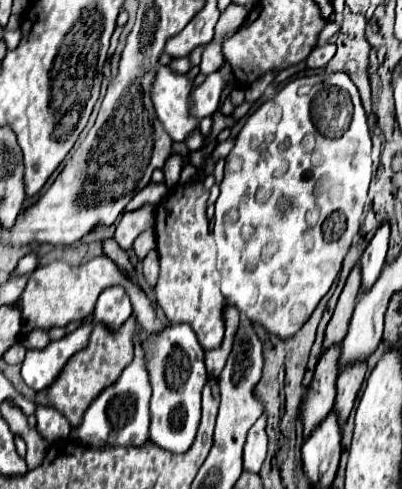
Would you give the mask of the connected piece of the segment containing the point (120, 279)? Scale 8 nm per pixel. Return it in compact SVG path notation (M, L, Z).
M101 254L93 260L89 260L87 264L79 264L77 268L67 264L67 262L51 262L47 266L37 268L31 276L29 282L19 298L21 308L23 308L23 326L21 326L21 336L29 334L33 328L45 328L49 330L51 326L65 326L67 322L73 320L81 320L85 316L89 316L95 308L95 300L99 298L99 294L107 288L107 286L115 286L115 284L123 284L131 304L133 304L133 312L139 320L139 324L143 326L145 334L157 332L163 328L163 322L157 318L147 294L143 292L143 288L129 276L125 274L107 254Z

